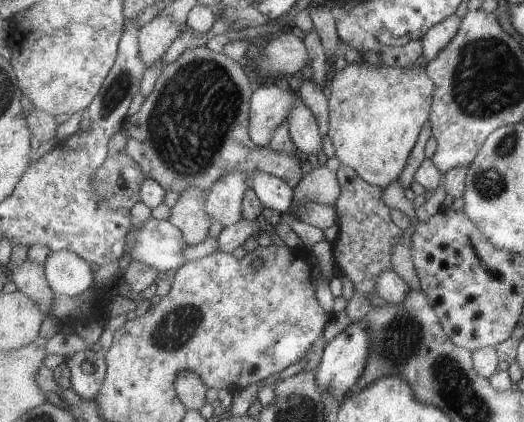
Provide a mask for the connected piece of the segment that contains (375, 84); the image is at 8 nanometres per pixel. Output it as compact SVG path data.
M362 60L358 65L348 65L344 70L335 70L327 90L330 100L330 129L327 135L336 148L335 156L340 160L341 165L351 166L351 168L357 171L358 174L373 187L387 189L393 182L396 182L401 172L405 170L405 166L407 166L409 154L411 154L411 150L413 150L415 144L417 144L417 138L419 138L419 134L421 134L421 128L423 128L425 120L430 119L435 90L437 90L437 87L434 86L434 80L426 74L425 69L419 67L413 68L411 66L406 69L396 69L395 66L371 66L368 65L366 61Z

